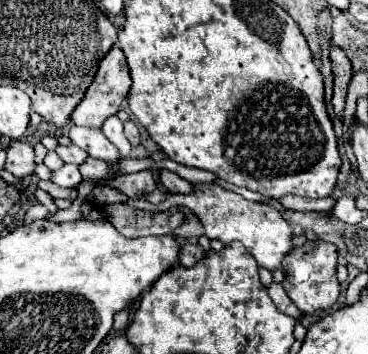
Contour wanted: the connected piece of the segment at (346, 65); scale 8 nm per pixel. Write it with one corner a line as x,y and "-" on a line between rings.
332,46
330,60
332,60
332,72
334,72
332,106
334,106
336,116
342,120
342,110
344,110
344,104
346,104
348,84
350,84
350,78
352,78
352,66
350,66
350,60
346,58
344,50
340,50
338,46

